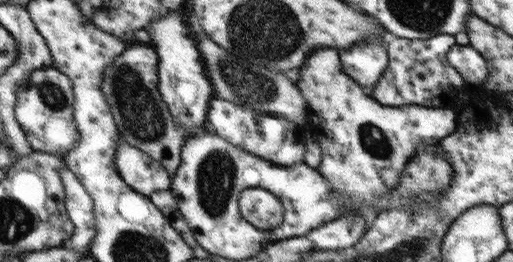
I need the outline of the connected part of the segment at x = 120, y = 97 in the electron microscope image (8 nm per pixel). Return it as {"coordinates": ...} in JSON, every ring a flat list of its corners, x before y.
{"coordinates":[[135,42,118,58,105,73,106,90,122,135,132,145,150,153,155,160,162,162,172,177,178,175,182,167,182,156,188,140,204,132,205,126,188,129,180,125,172,113,170,104,162,95,159,79,160,54,152,44]]}

